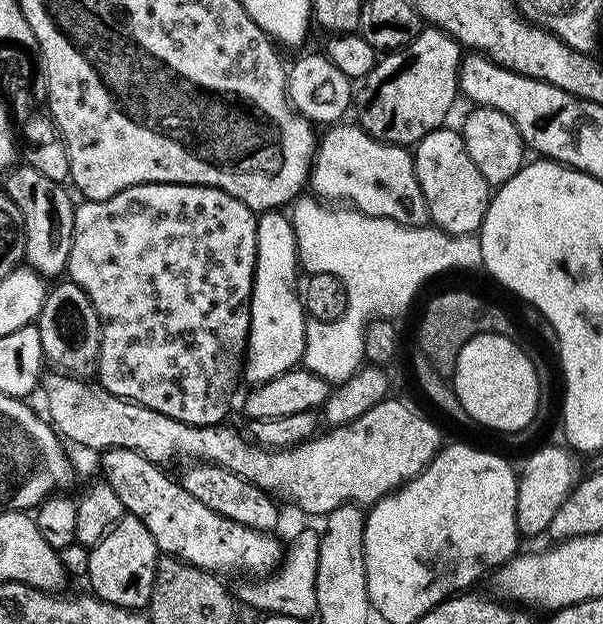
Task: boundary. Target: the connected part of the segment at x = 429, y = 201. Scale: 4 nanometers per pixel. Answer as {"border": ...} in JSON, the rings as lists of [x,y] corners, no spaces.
{"border":[[[441,127],[430,131],[422,140],[414,146],[414,160],[416,162],[416,174],[418,183],[422,187],[422,195],[426,195],[426,207],[431,224],[444,233],[453,233],[456,237],[466,237],[475,234],[484,221],[490,200],[490,187],[478,167],[474,167],[469,153],[466,151],[463,132],[456,133],[449,127]]]}

